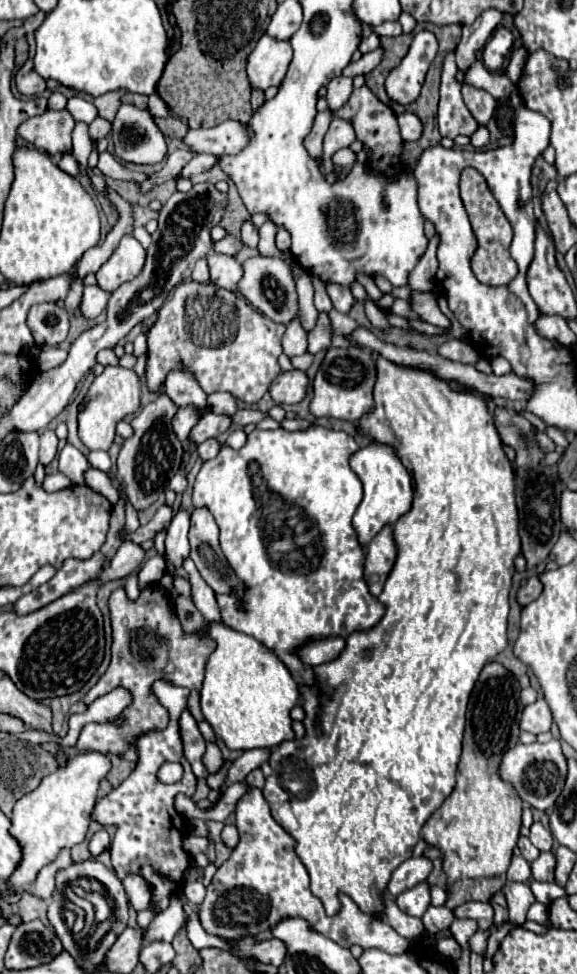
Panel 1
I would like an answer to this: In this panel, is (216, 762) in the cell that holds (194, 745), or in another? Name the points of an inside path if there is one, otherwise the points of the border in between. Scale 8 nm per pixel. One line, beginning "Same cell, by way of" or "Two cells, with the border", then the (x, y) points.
Two cells, with the border (206, 740), (206, 751), (203, 757), (203, 761), (206, 765), (206, 768), (208, 769), (209, 774)

